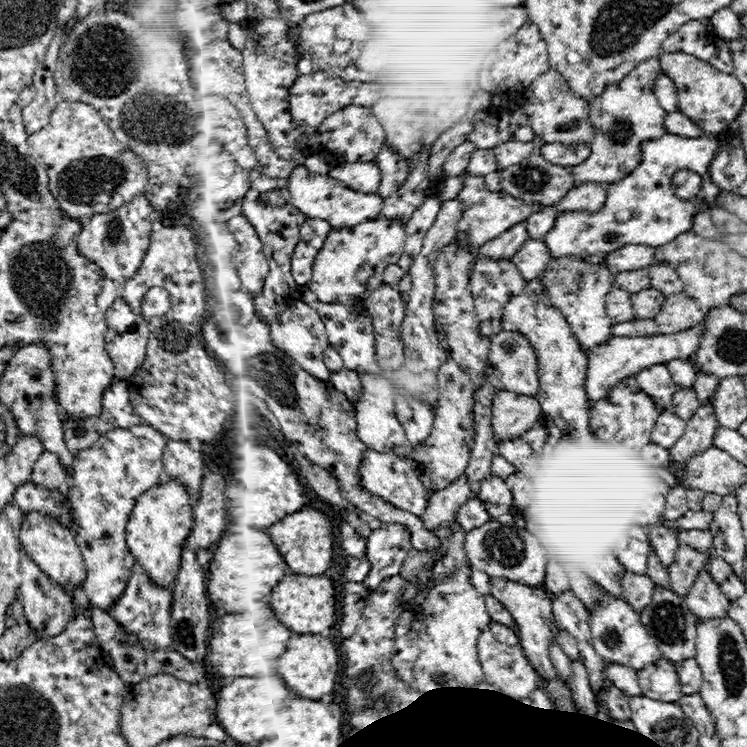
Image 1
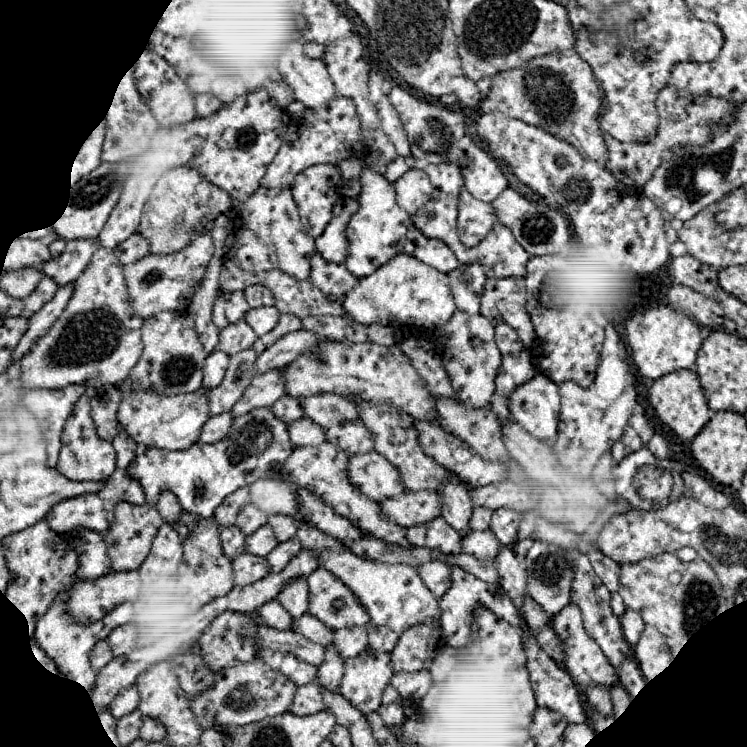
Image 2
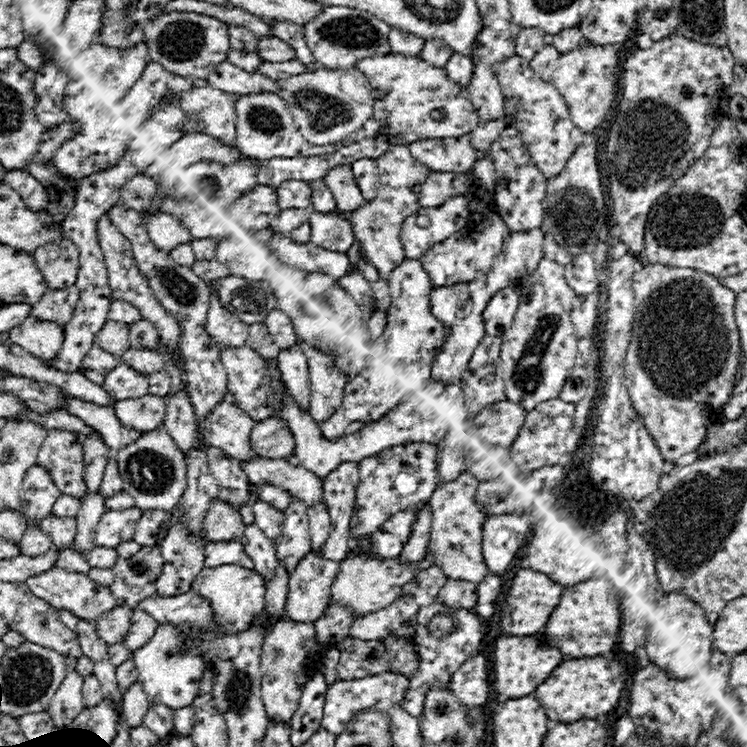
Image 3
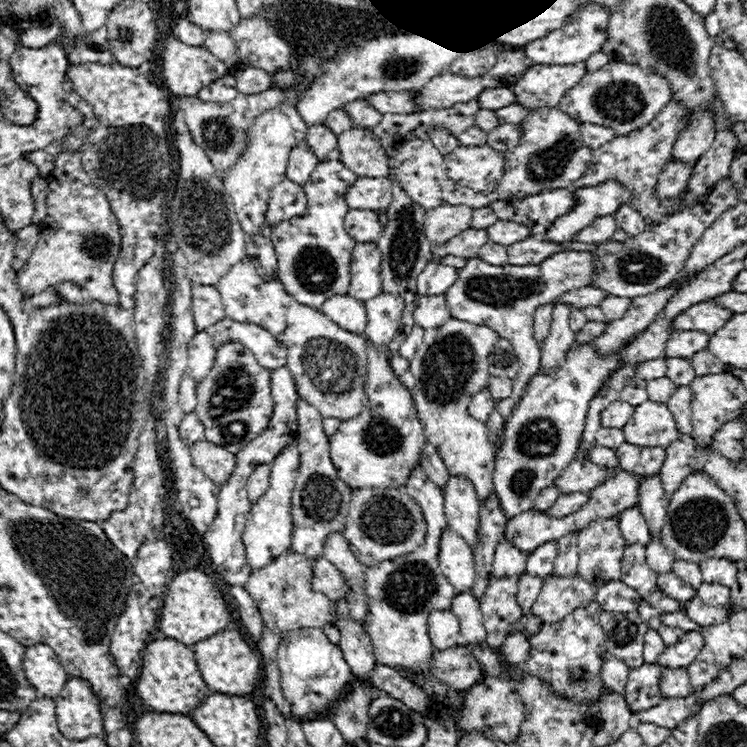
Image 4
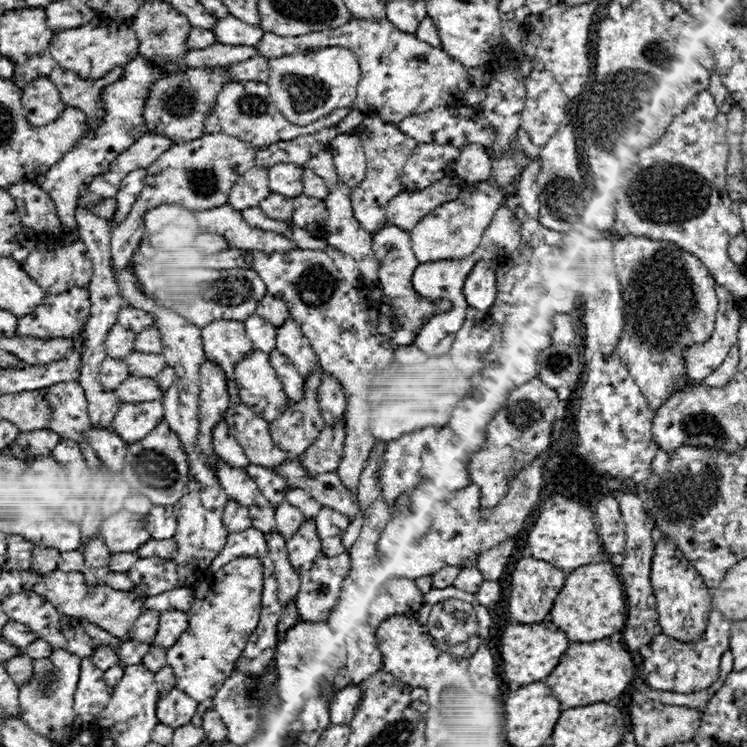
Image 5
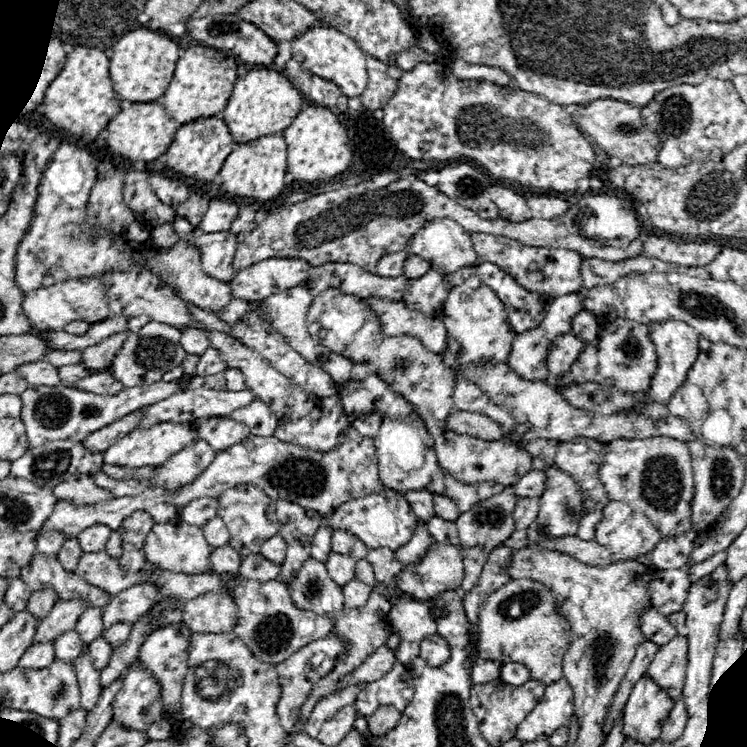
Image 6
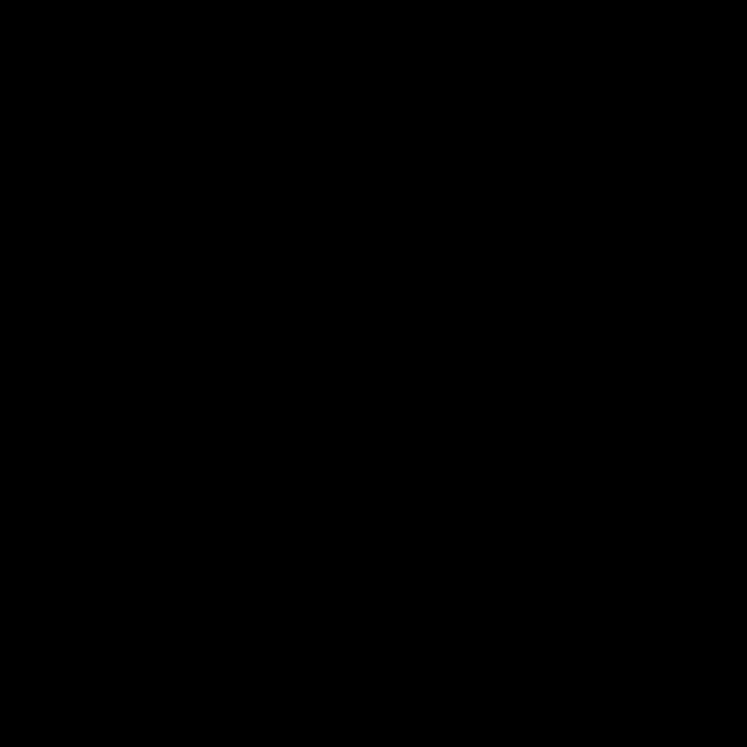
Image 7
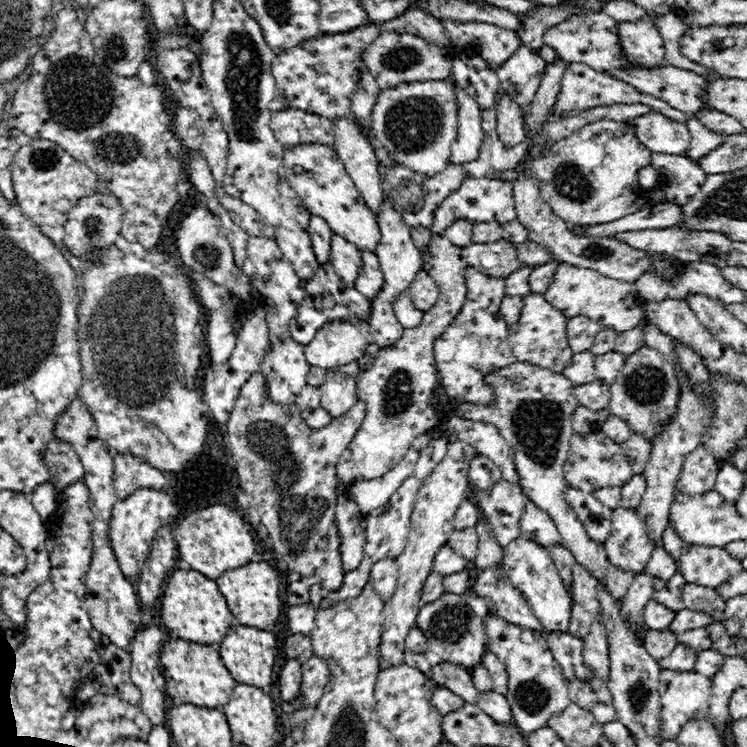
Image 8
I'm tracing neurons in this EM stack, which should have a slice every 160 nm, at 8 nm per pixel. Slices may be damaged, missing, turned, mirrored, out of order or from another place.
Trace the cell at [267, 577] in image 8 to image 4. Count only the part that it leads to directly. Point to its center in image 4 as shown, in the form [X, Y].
[227, 664]

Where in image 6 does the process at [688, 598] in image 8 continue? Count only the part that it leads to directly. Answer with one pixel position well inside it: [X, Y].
[63, 616]

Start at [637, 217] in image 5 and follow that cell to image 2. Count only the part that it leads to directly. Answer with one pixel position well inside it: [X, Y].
[500, 23]

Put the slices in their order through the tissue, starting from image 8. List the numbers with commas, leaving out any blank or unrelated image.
8, 6, 1, 2, 5, 3, 4

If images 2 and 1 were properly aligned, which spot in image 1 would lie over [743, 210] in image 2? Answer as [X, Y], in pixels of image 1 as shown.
[87, 468]

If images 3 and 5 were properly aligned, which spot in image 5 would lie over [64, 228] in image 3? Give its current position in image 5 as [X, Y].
[63, 234]

